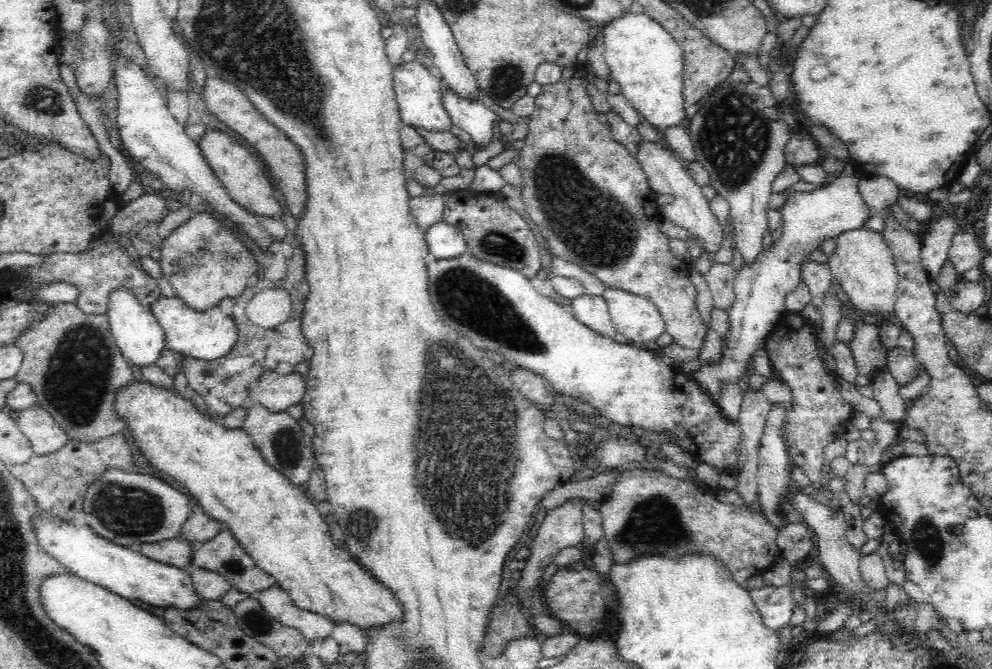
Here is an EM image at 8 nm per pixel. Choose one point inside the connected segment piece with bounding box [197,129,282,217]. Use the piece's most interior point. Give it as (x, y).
(243, 177)

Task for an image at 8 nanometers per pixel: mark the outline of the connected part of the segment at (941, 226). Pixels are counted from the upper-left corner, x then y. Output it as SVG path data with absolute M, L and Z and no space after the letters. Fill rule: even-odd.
M946 214L934 223L922 239L920 265L931 280L938 280L946 262L948 249L952 246L952 240L959 228L956 222L956 216Z

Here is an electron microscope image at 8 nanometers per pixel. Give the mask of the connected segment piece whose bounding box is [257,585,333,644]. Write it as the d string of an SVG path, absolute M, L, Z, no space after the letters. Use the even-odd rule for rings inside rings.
M276 585L260 591L257 601L272 618L277 619L278 625L298 629L308 644L314 638L323 639L332 632L330 620L324 615L298 608L282 586Z

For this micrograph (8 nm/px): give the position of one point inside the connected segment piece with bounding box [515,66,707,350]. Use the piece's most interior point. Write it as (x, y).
(589, 197)

